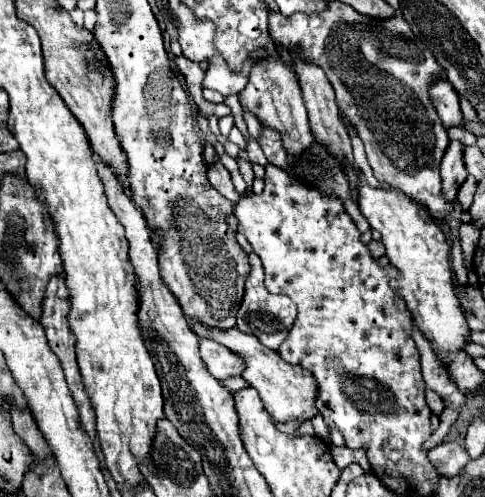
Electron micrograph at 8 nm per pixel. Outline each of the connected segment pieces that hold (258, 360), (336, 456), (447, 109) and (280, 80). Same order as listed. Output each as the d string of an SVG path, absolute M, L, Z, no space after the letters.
M187 318L189 326L193 328L193 332L199 336L199 338L209 338L209 340L215 340L223 346L227 346L231 352L235 352L243 364L245 364L245 370L243 370L243 378L247 380L249 386L257 388L259 390L259 396L265 404L265 410L277 420L277 422L287 422L287 420L309 420L317 414L317 408L315 408L315 396L317 396L317 384L315 384L315 378L311 376L311 372L307 372L305 368L299 368L299 366L291 366L287 362L281 360L279 352L275 350L269 350L269 348L263 348L263 344L257 340L257 336L251 336L251 334L243 334L235 328L229 328L229 330L217 330L217 328L209 328L209 326L203 326L201 322L193 320L193 318Z
M331 446L330 452L335 464L340 468L344 469L355 461L354 452L347 446Z
M439 80L431 86L431 100L437 108L437 114L445 128L459 126L461 124L461 110L459 110L459 98L455 88L447 84L447 80Z
M279 56L261 60L259 64L253 66L249 84L239 94L239 98L241 98L241 106L251 110L259 118L259 122L271 124L271 128L275 128L283 134L283 146L291 154L301 154L313 142L313 134L309 130L309 116L307 116L307 108L303 104L297 76L281 62Z

